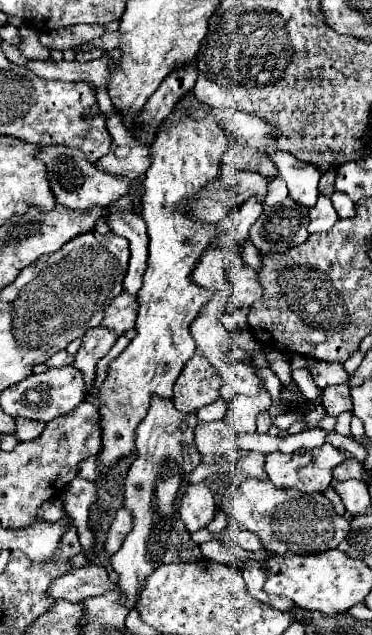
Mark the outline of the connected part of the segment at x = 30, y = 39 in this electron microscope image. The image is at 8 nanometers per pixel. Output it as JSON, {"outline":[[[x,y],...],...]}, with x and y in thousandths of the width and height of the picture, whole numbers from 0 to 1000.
{"outline":[[[56,39],[51,49],[56,49],[56,58],[62,58],[62,68],[51,71],[51,77],[62,77],[56,83],[67,90],[94,93],[94,96],[132,96],[137,93],[132,80],[121,74],[110,74],[110,68],[105,68],[105,61],[94,55],[99,49],[83,39]]]}

